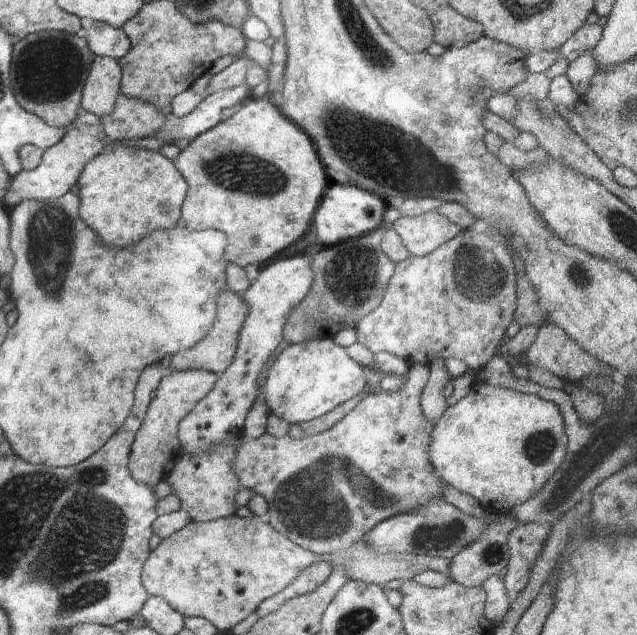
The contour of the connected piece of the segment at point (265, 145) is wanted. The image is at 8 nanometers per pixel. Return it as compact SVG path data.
M283 36L274 42L270 64L266 69L269 93L240 105L221 123L195 136L174 159L179 173L188 183L188 192L180 209L181 224L192 230L213 228L222 231L227 236L225 259L243 268L263 265L273 259L273 255L287 249L293 241L297 242L307 232L313 213L333 178L319 161L311 139L299 126L295 127L270 98L275 92L272 84L284 77L285 64L286 37Z

